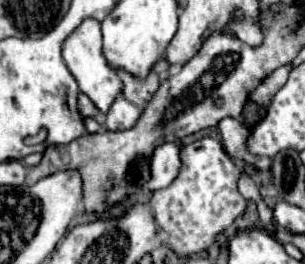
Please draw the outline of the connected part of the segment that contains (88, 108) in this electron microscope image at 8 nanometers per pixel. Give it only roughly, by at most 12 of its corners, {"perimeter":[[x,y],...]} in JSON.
{"perimeter":[[78,95],[78,109],[84,117],[98,117],[94,103]]}

